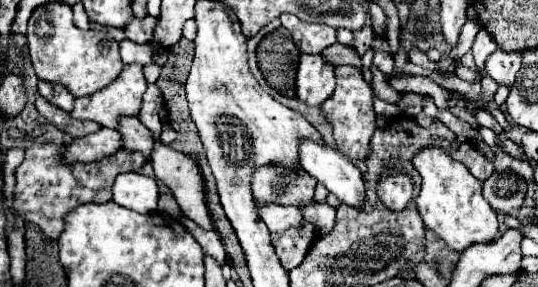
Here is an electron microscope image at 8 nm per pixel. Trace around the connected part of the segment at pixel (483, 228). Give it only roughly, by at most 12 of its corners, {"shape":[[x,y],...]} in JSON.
{"shape":[[441,147],[413,157],[417,209],[451,251],[497,237],[481,183]]}

